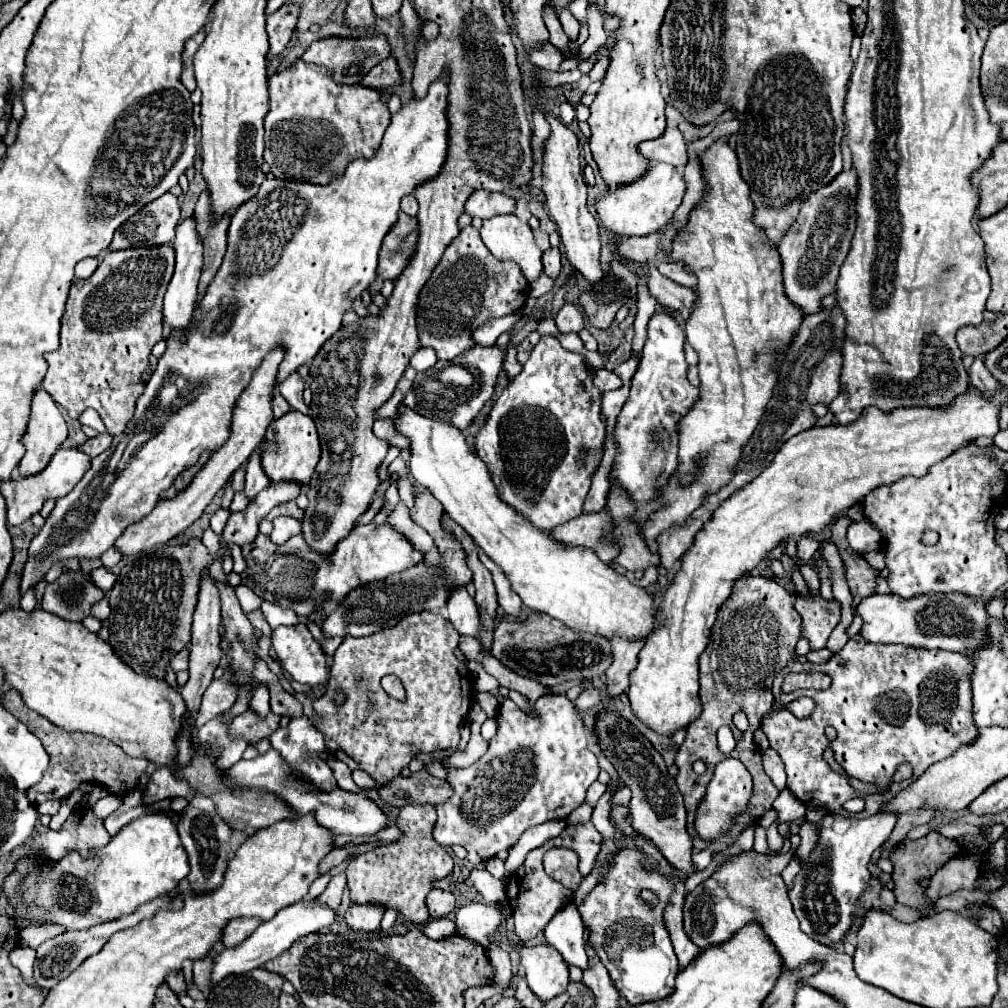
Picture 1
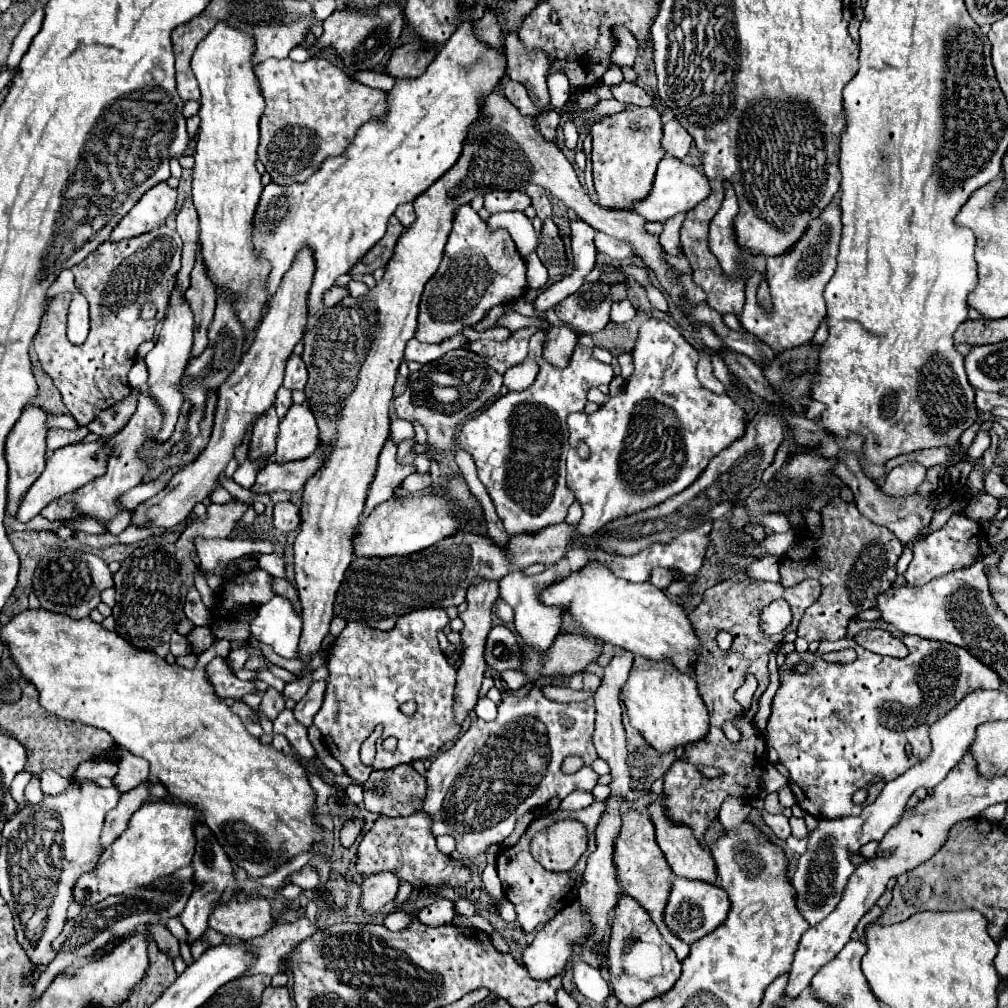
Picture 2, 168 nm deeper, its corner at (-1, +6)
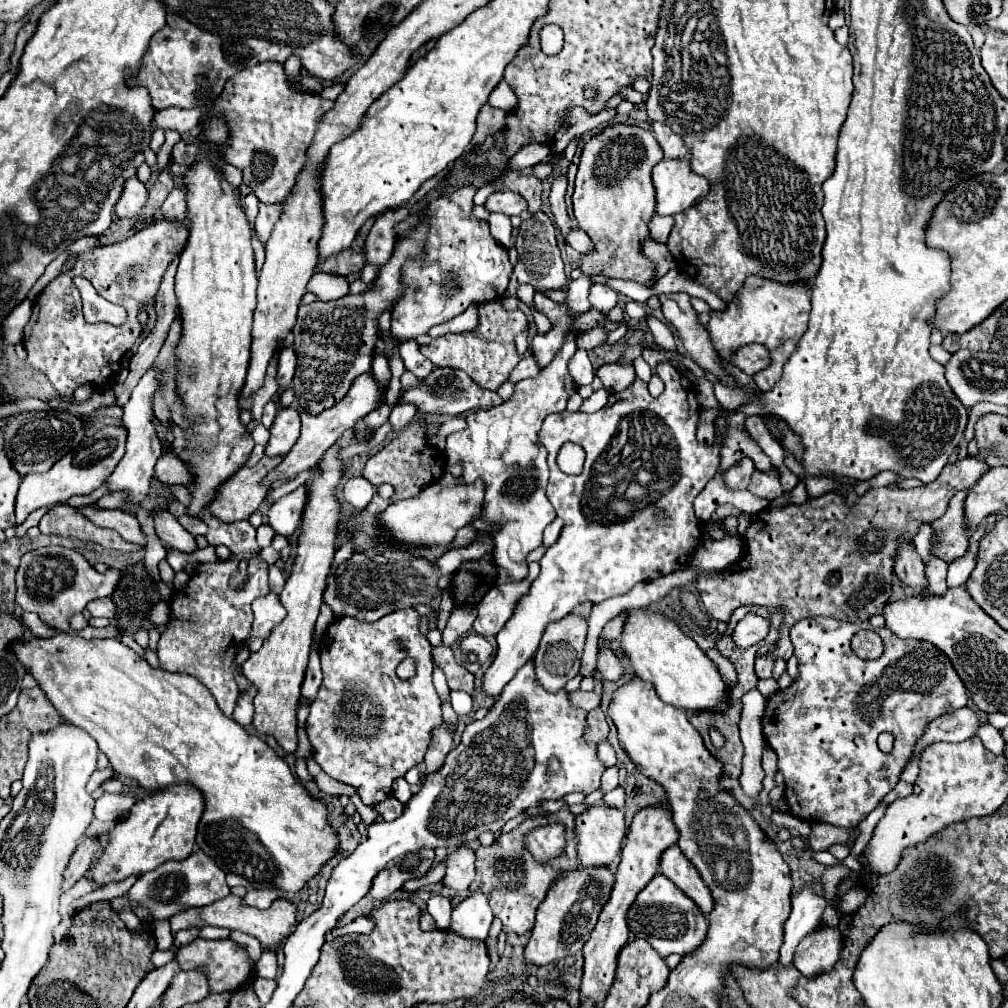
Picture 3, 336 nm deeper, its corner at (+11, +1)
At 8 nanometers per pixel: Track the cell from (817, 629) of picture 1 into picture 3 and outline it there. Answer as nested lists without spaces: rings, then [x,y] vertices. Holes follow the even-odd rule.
[[[984,454],[976,458],[964,458],[956,460],[954,464],[944,466],[940,478],[936,482],[930,482],[920,488],[902,490],[902,488],[872,488],[862,498],[870,498],[870,508],[866,506],[846,506],[844,498],[836,492],[828,492],[814,502],[806,504],[790,504],[780,508],[766,508],[752,516],[752,522],[748,526],[748,540],[746,540],[746,556],[732,568],[724,570],[722,578],[698,578],[698,590],[700,600],[704,608],[722,622],[728,622],[730,614],[742,606],[742,604],[758,604],[768,608],[782,608],[784,610],[784,622],[780,628],[780,640],[778,648],[770,650],[766,656],[756,658],[756,676],[758,678],[772,677],[774,658],[788,660],[794,652],[794,646],[790,642],[790,628],[810,616],[834,616],[838,620],[848,622],[864,622],[874,614],[880,614],[884,604],[890,598],[892,592],[892,562],[896,554],[896,540],[900,534],[914,538],[916,528],[920,522],[932,522],[940,518],[946,512],[948,500],[964,488],[972,488],[980,476],[988,470],[988,464],[984,462]]]

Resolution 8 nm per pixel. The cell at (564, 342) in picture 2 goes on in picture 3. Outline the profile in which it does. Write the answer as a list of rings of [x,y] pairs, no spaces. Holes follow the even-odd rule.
[[[526,354],[520,362],[518,362],[518,366],[510,372],[510,380],[512,382],[520,382],[520,380],[524,380],[524,378],[534,378],[536,374],[540,374],[540,366],[536,366],[536,358],[532,358],[532,354]]]

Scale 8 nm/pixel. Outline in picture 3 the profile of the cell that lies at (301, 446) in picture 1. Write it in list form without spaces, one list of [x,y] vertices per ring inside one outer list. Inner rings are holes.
[[[280,408],[270,428],[270,440],[266,444],[266,456],[286,456],[300,436],[300,412],[296,408]]]

